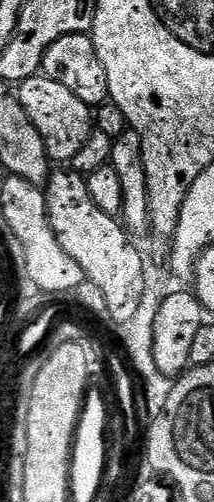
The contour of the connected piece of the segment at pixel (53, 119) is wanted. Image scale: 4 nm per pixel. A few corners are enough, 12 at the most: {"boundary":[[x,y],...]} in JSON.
{"boundary":[[41,74],[16,95],[51,161],[73,161],[91,105]]}

